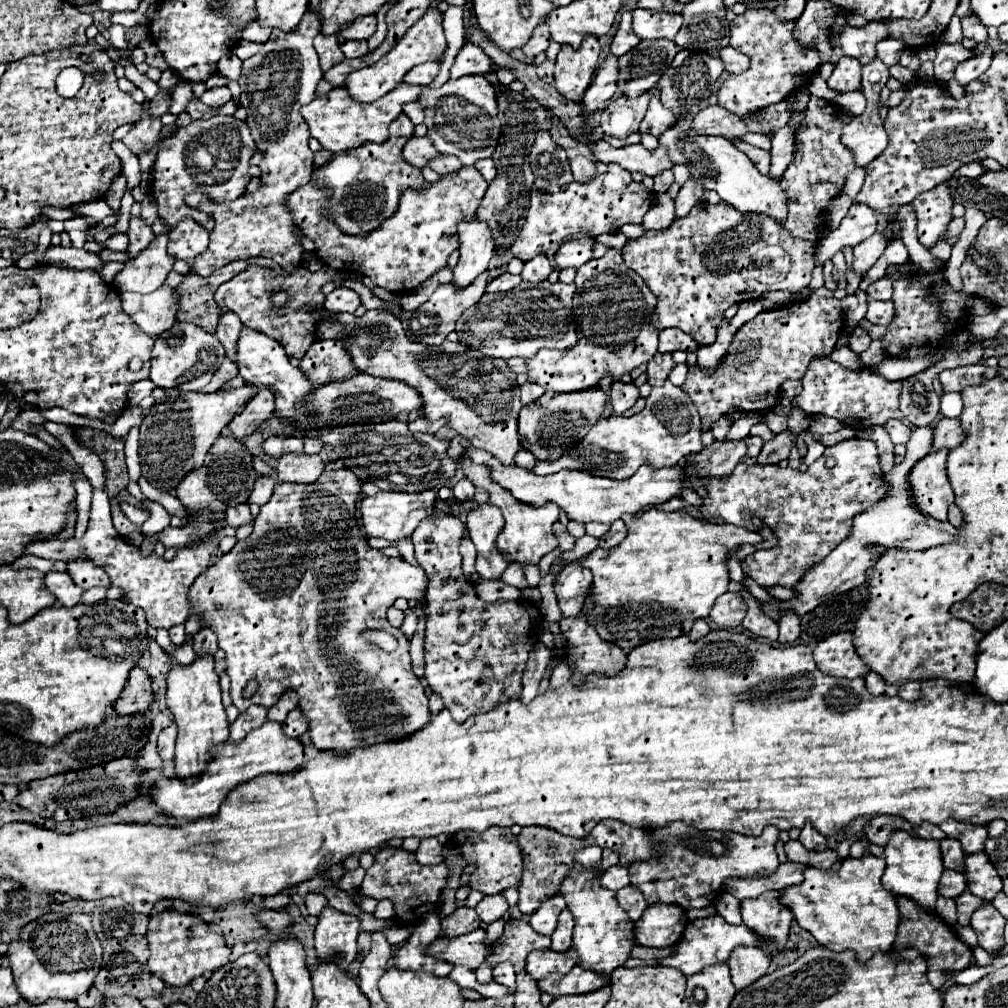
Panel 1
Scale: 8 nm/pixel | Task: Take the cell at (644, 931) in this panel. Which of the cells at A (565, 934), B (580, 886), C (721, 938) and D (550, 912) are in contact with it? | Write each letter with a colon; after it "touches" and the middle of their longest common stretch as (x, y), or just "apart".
A: apart
B: touches (633, 933)
C: touches (681, 934)
D: apart

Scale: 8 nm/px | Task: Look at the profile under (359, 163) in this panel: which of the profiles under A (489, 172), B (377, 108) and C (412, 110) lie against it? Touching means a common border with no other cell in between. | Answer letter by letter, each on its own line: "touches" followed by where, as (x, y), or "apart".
A: apart
B: touches (370, 141)
C: touches (409, 118)

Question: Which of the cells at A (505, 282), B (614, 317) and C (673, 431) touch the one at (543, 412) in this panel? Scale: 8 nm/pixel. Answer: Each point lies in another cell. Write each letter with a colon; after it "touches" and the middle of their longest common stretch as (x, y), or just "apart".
A: apart
B: touches (582, 389)
C: touches (589, 430)

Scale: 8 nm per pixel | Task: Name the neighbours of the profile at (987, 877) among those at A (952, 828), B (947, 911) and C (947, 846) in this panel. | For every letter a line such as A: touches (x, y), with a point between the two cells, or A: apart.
A: touches (975, 852)
B: apart
C: touches (964, 863)

